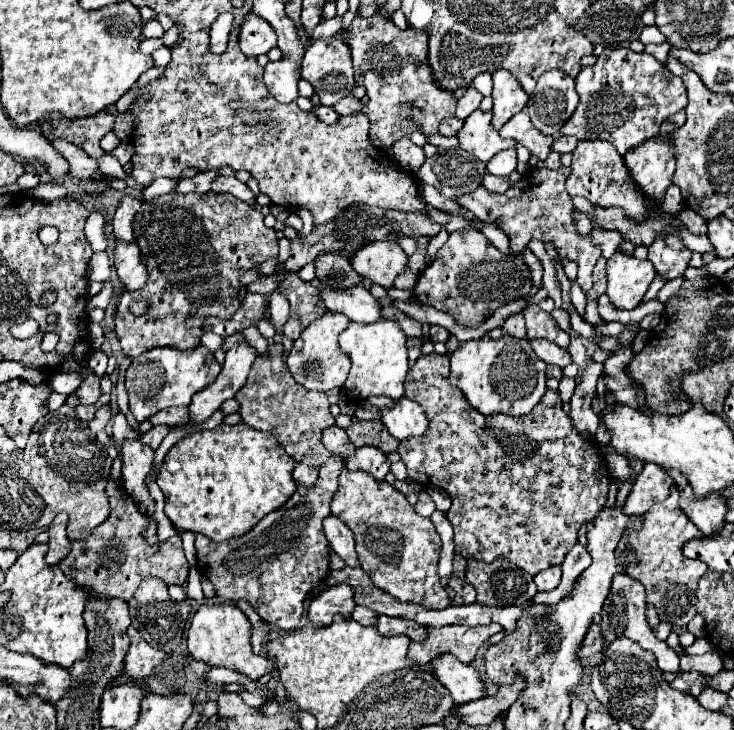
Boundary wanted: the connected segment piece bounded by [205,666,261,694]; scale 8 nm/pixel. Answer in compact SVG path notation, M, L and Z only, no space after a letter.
M213 666L213 668L209 668L209 672L205 674L205 680L207 682L211 682L211 684L231 684L231 682L235 682L235 684L239 684L239 686L243 686L247 692L251 692L251 694L255 694L259 688L261 688L261 684L259 684L259 680L251 680L249 676L245 676L245 674L241 674L241 672L237 672L237 670L231 670L231 668L223 668L223 666Z

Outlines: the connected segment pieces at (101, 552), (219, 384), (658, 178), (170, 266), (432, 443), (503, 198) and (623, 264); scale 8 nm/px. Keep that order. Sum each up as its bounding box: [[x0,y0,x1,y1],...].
[[57,480,189,600],[181,342,257,426],[625,134,675,200],[115,194,277,358],[397,354,609,574],[457,166,601,292],[607,250,655,310]]

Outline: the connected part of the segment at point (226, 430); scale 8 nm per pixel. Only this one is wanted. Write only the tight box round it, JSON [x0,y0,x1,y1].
[157,422,297,542]

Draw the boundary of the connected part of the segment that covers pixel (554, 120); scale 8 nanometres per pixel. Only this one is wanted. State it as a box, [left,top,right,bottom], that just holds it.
[527,70,579,136]

